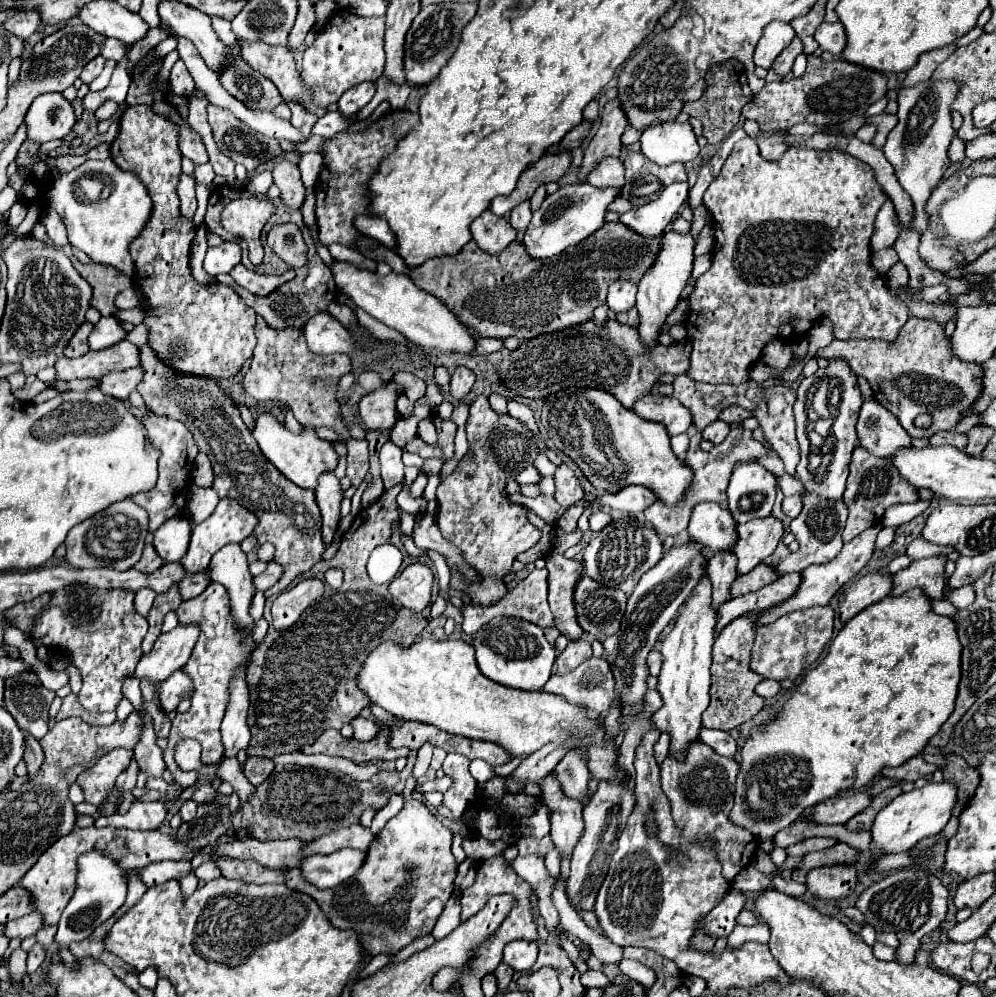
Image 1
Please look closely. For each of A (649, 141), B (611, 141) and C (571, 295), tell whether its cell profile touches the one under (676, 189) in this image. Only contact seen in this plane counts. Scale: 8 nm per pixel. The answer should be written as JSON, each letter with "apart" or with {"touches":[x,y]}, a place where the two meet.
{"A":"apart","B":"apart","C":{"touches":[638,232]}}

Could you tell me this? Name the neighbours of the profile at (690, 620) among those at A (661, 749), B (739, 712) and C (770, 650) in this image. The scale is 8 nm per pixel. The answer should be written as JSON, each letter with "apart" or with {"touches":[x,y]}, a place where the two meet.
{"A":{"touches":[670,739]},"B":{"touches":[709,679]},"C":"apart"}

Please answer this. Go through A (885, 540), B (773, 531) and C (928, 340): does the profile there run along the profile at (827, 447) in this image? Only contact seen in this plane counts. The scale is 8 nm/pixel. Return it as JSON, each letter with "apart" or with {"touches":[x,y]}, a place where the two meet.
{"A":"apart","B":"apart","C":{"touches":[847,361]}}

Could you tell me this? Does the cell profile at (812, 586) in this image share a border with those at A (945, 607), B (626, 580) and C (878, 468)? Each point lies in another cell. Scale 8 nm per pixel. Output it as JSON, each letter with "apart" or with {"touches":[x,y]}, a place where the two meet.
{"A":"apart","B":"apart","C":{"touches":[863,531]}}

